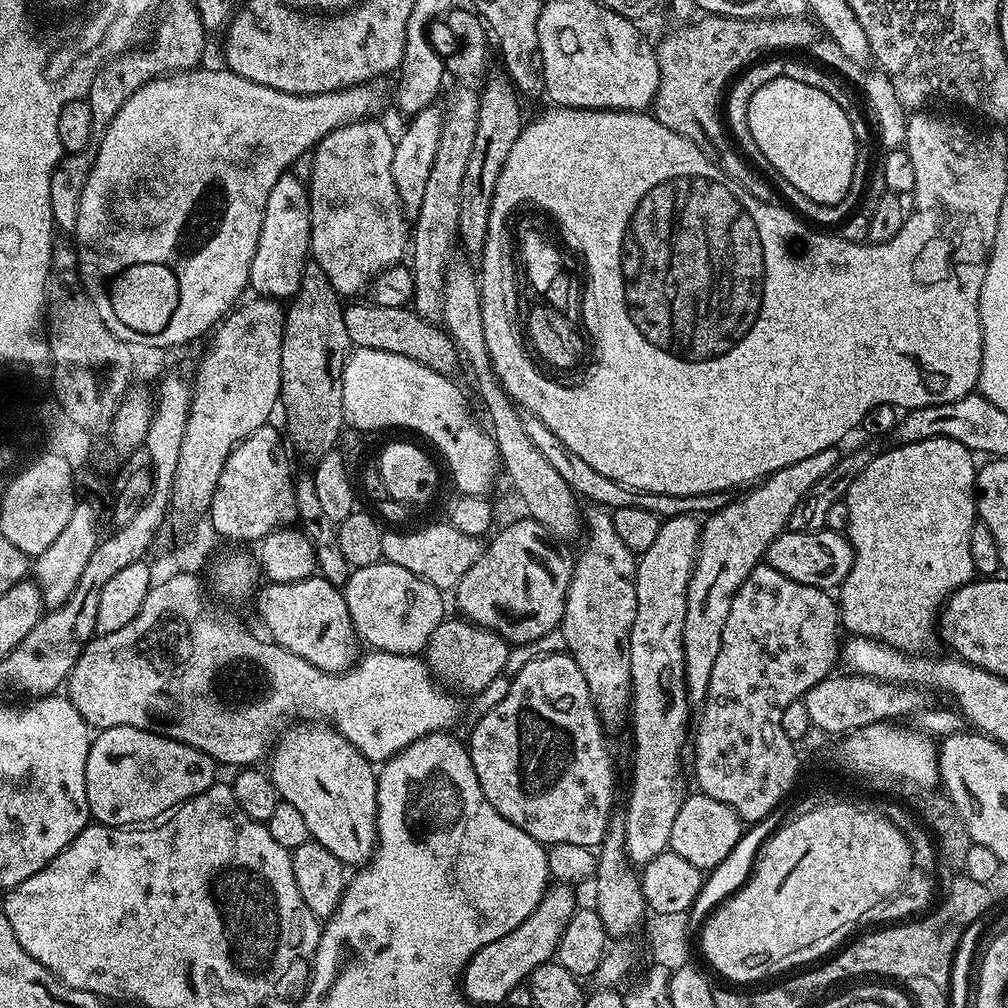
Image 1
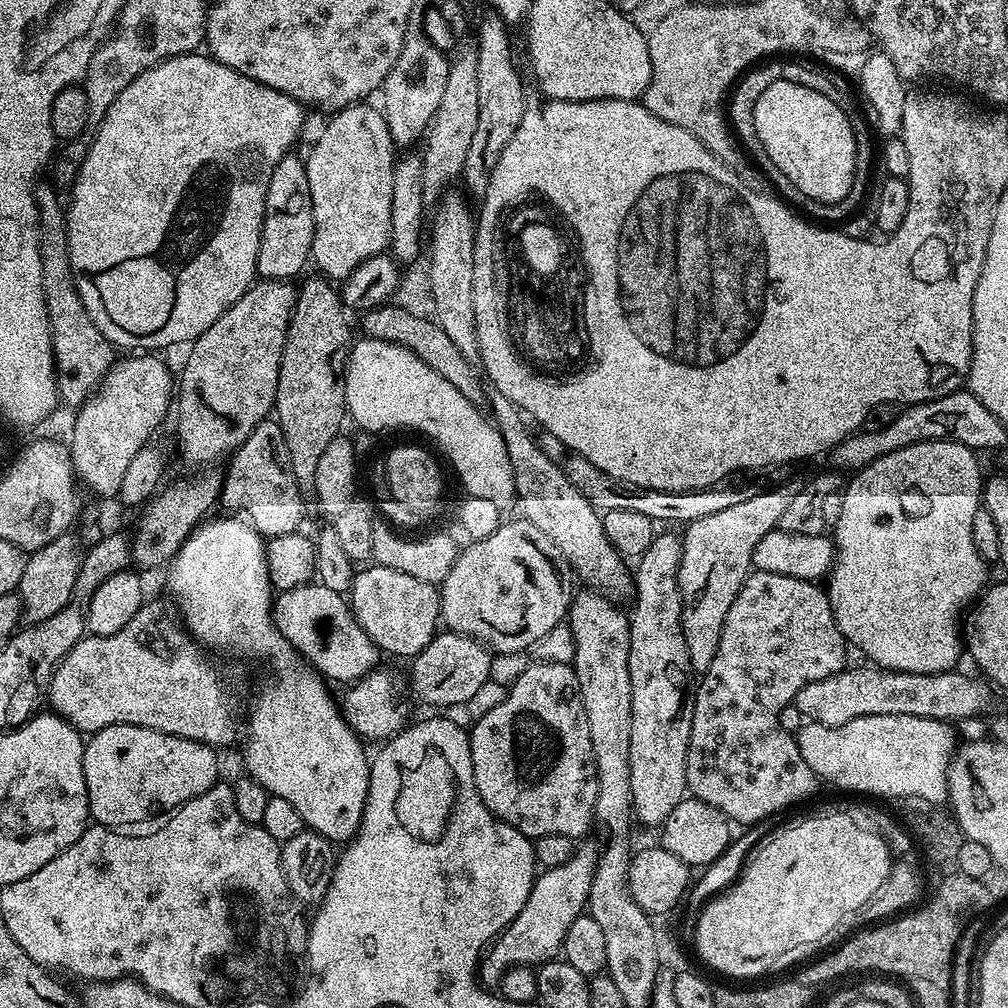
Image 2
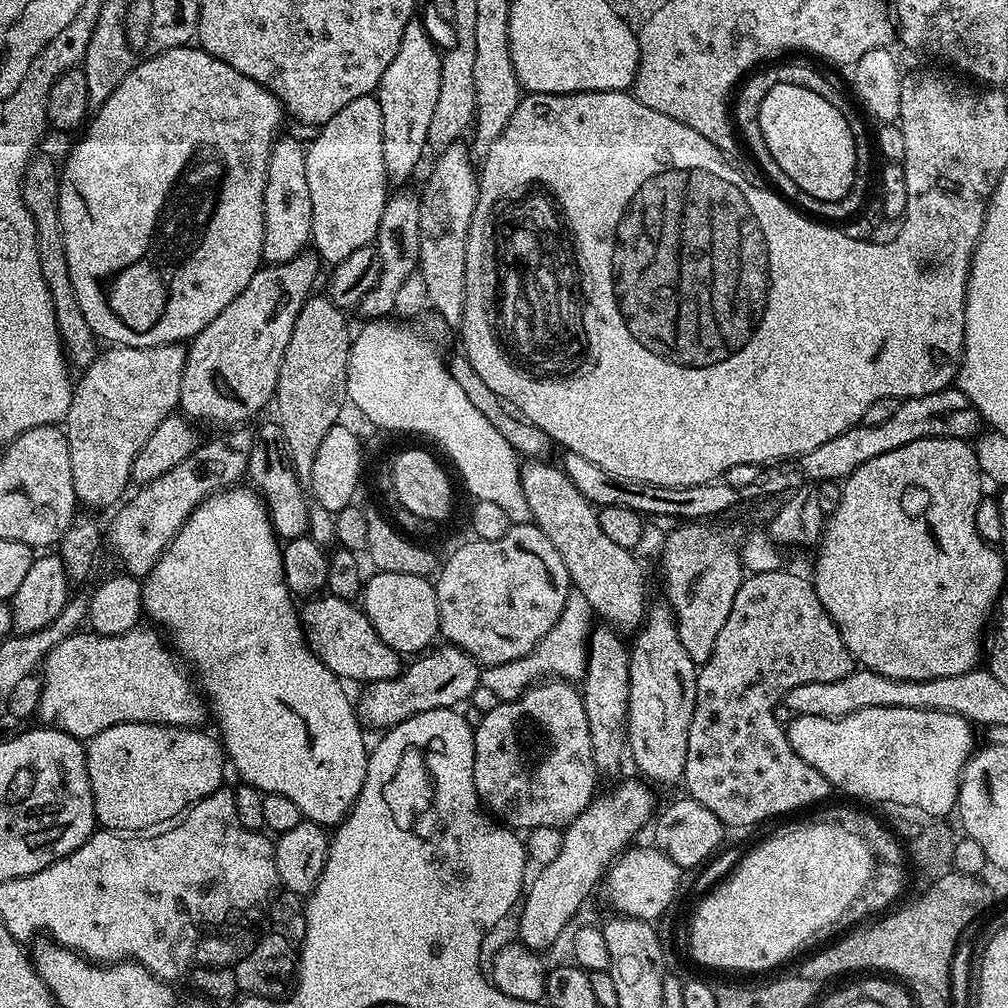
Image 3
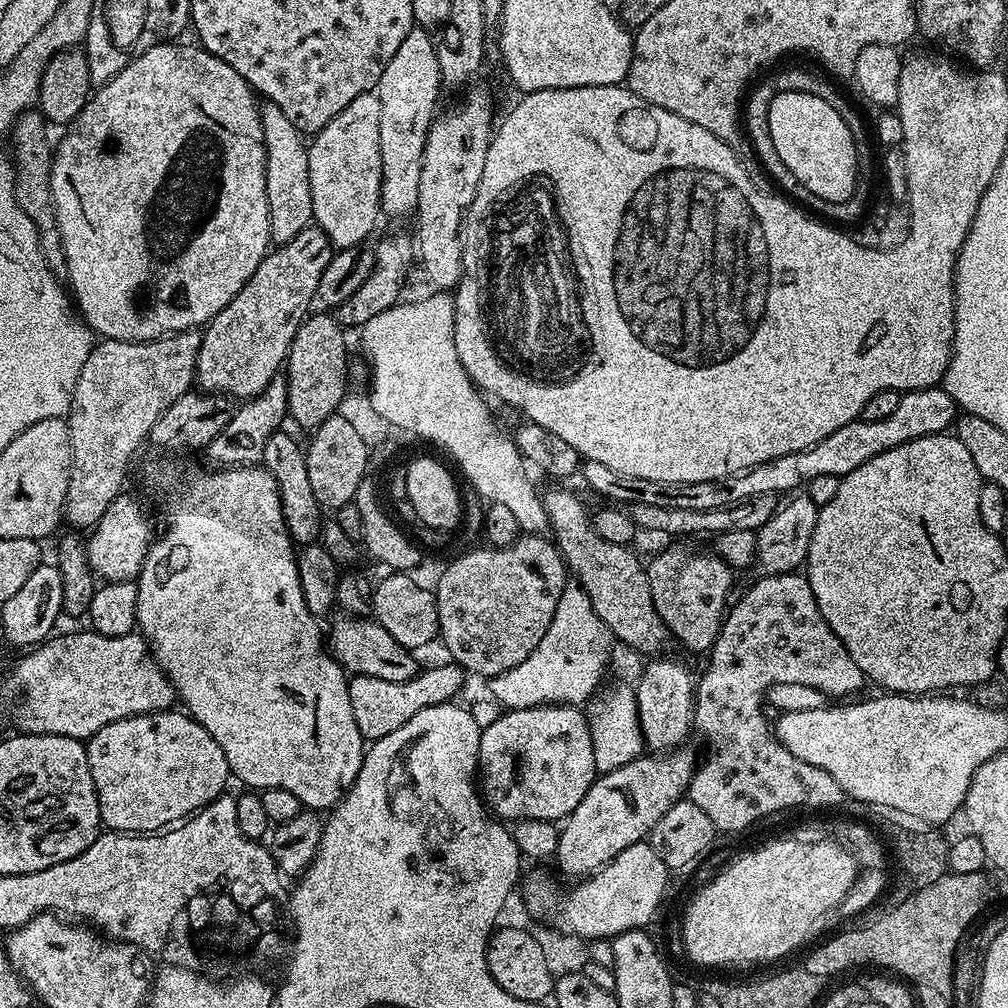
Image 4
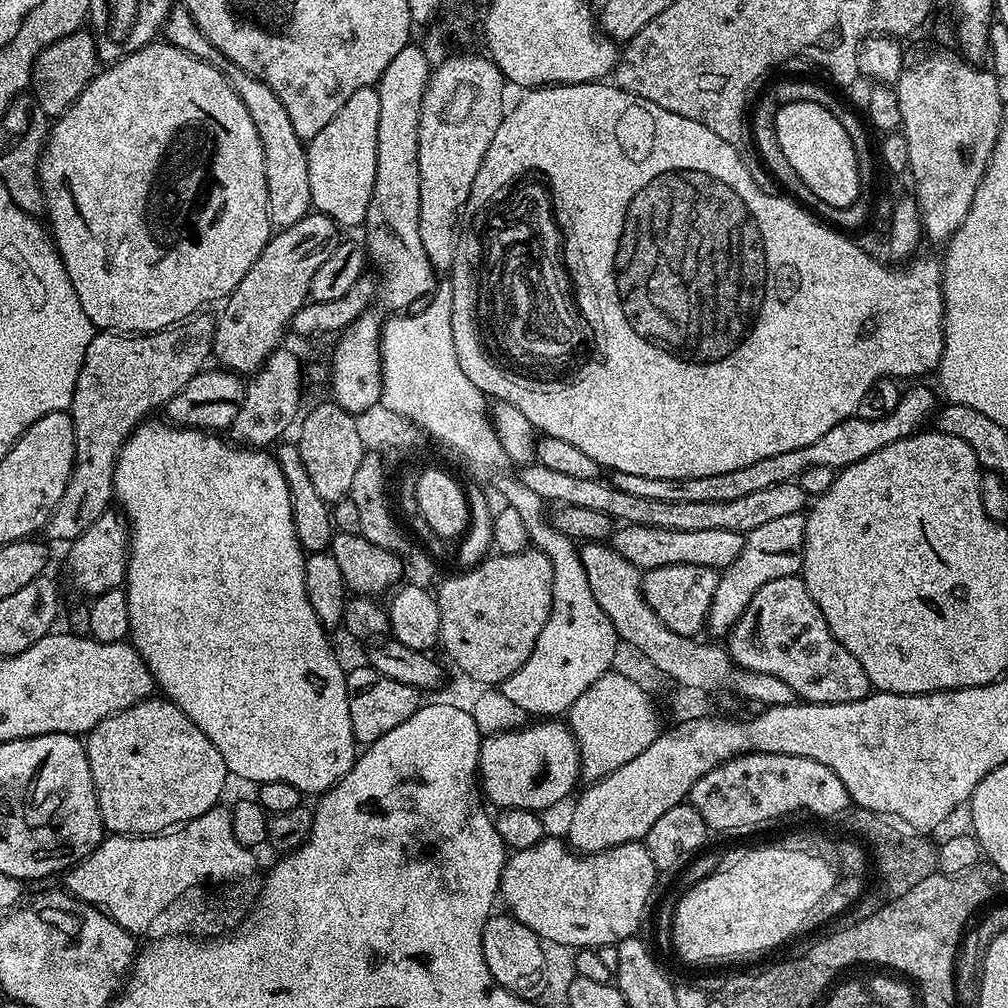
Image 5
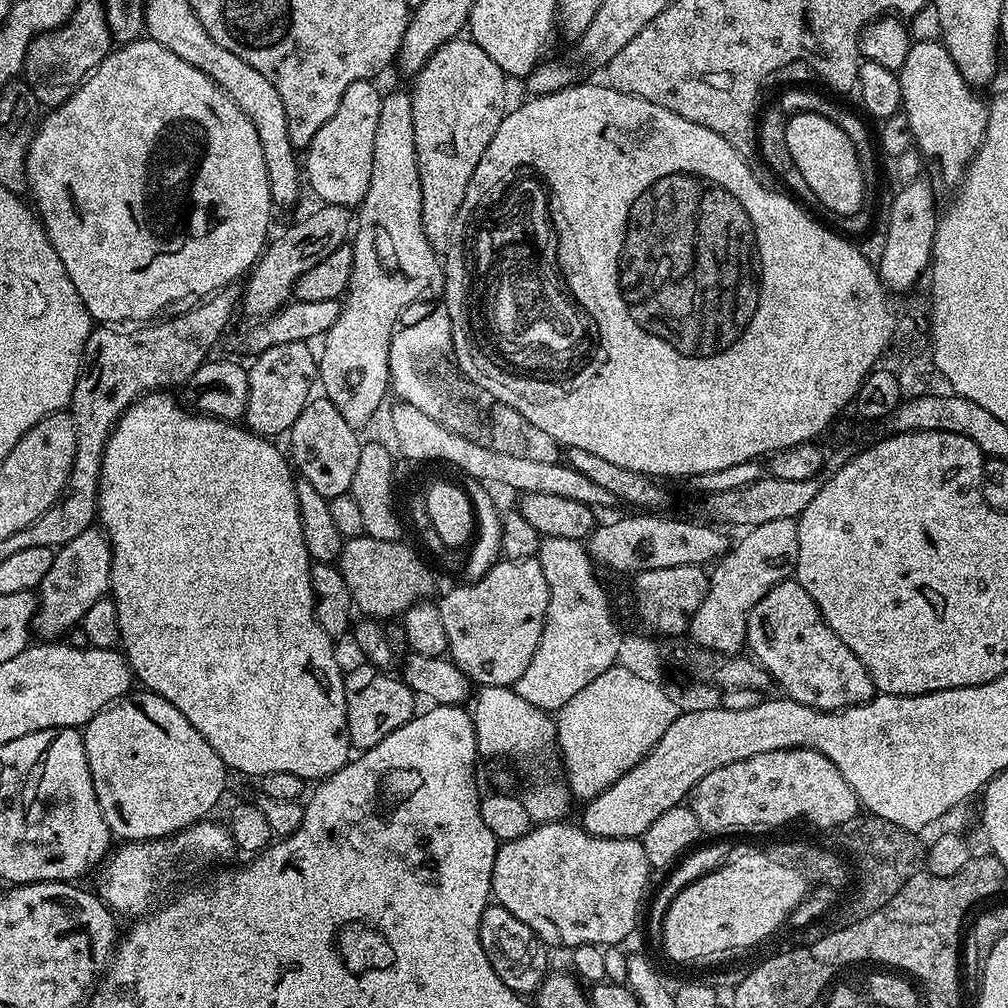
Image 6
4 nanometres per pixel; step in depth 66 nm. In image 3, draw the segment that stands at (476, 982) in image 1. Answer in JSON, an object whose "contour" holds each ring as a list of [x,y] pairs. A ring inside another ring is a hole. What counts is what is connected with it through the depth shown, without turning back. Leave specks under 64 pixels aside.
{"contour":[[[635,779],[622,781],[605,796],[597,795],[588,803],[586,810],[582,810],[582,814],[578,814],[578,818],[574,818],[563,829],[562,850],[558,850],[558,858],[543,865],[537,871],[540,873],[533,880],[531,877],[527,885],[526,895],[519,909],[519,943],[538,953],[543,953],[544,948],[550,947],[563,934],[564,927],[575,918],[576,911],[595,890],[596,883],[598,888],[617,857],[633,843],[632,835],[642,831],[647,824],[649,827],[657,811],[656,796],[647,788],[649,785],[643,779]]]}

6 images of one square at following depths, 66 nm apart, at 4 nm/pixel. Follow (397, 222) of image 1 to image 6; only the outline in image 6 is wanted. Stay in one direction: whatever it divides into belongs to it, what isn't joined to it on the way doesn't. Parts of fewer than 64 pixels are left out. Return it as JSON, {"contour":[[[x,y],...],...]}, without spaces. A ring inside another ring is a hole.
{"contour":[[[359,80],[353,82],[346,89],[346,94],[342,94],[342,102],[338,102],[338,110],[314,134],[314,138],[309,142],[306,155],[302,160],[302,168],[306,173],[306,184],[312,187],[312,192],[317,196],[317,201],[324,204],[337,204],[343,208],[355,209],[366,198],[366,190],[370,186],[370,170],[374,166],[374,133],[378,131],[378,110],[382,110],[381,89],[376,89],[377,85],[370,80]]]}

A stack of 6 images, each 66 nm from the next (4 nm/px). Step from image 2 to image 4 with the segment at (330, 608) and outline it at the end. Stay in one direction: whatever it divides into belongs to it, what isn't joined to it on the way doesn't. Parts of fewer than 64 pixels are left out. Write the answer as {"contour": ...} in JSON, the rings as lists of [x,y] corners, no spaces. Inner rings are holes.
{"contour":[[[347,614],[339,617],[332,624],[332,633],[326,636],[326,644],[336,661],[345,673],[352,676],[369,676],[370,678],[383,678],[386,682],[406,682],[414,678],[418,665],[413,653],[406,646],[394,642],[386,630],[372,618],[361,618]]]}

